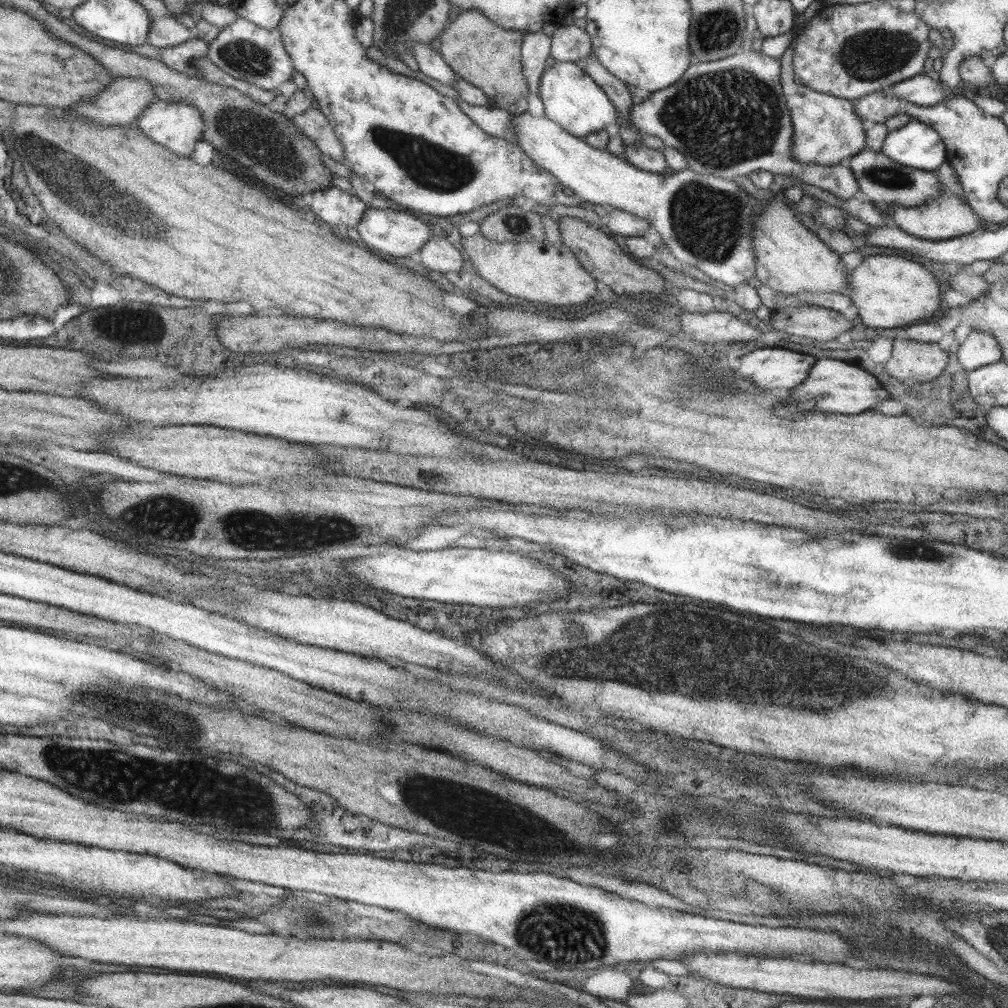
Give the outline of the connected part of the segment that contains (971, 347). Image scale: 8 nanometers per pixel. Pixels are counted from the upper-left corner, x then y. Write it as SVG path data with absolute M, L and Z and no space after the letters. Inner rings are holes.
M971 330L959 344L956 355L963 370L971 371L1001 361L1002 352L995 336L988 332Z

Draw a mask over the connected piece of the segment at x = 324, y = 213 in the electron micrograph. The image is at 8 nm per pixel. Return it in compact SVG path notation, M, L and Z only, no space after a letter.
M333 186L315 190L309 206L325 228L331 230L355 228L356 222L361 220L367 208L359 197Z

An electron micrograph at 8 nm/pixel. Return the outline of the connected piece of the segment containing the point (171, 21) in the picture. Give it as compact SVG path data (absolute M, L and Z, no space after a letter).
M173 16L150 18L146 42L154 47L170 47L194 37L194 30L176 22Z

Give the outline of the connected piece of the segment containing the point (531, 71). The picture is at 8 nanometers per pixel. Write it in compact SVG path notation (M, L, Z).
M541 31L526 33L520 46L520 63L528 90L538 92L540 76L550 54L550 38Z

